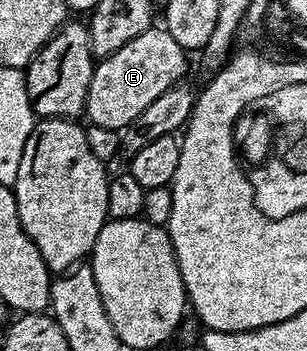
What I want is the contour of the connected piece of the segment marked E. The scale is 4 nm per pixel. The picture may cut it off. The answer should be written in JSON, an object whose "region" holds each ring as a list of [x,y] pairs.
{"region":[[[153,25],[146,33],[126,41],[118,53],[107,55],[93,66],[90,89],[86,97],[87,122],[93,127],[122,132],[131,126],[144,109],[150,108],[162,93],[166,93],[185,77],[189,56],[182,45],[170,37],[167,29]]]}

